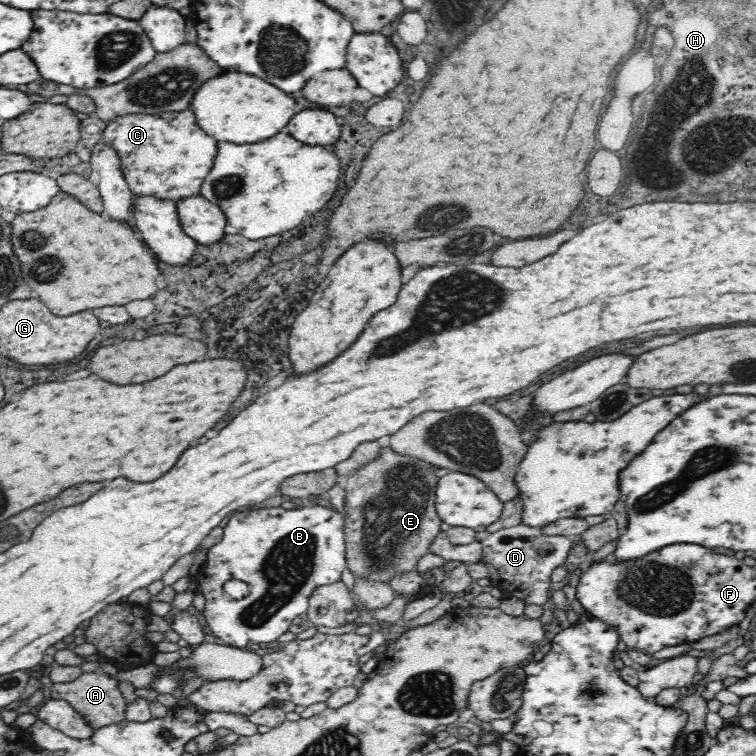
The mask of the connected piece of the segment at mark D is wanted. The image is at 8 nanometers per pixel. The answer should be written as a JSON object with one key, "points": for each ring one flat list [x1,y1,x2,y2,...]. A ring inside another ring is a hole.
{"points":[[524,524,486,533,480,539,480,543,483,550,480,562,488,569,487,577,492,582,492,585,499,587,505,596,517,593,528,604,537,605,546,604,550,573,556,566,564,563,571,545,567,536,546,536,540,532,538,527,529,527]]}

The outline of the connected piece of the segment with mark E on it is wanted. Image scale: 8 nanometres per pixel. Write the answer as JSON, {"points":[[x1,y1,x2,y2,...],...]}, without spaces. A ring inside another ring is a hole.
{"points":[[384,448,382,455,362,467,358,472,343,480,345,508,348,516,344,522,347,566,354,576,364,575,370,579,389,582,399,570,412,570,420,556,426,555,429,542,441,531,441,520,435,509,435,493,439,476,428,471,432,464,400,456,390,448]]}

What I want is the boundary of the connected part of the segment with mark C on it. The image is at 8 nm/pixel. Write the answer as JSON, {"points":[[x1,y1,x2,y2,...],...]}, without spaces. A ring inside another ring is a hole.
{"points":[[194,111,127,114,106,123,99,140,117,150,119,169,134,197,153,196,178,203,201,195,202,184,218,152,218,140,200,130]]}

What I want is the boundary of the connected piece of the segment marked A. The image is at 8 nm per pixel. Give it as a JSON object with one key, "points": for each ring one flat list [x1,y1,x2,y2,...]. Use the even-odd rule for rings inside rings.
{"points":[[108,669,82,673,71,682,53,683,50,686,50,699,67,702,94,729,116,724,125,719,124,713,127,702,120,693,118,681,110,677,110,670]]}

